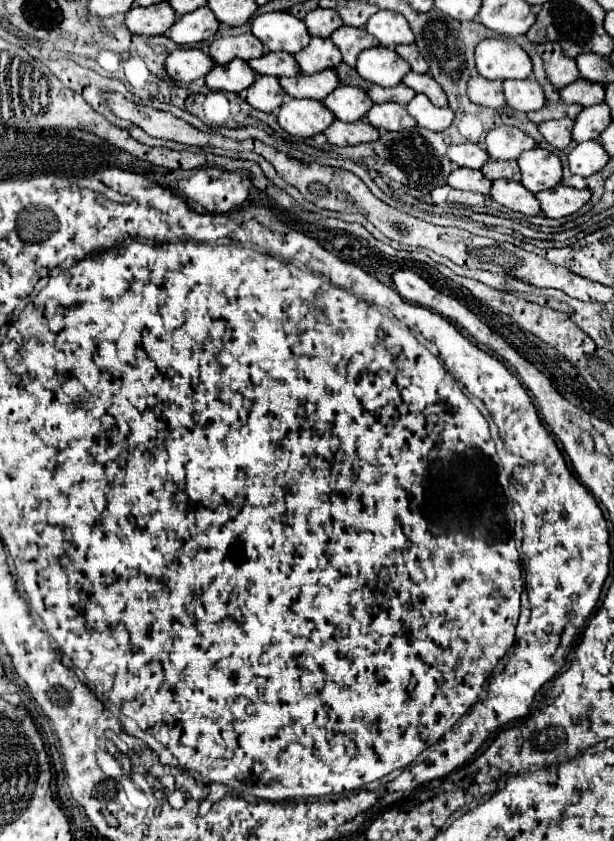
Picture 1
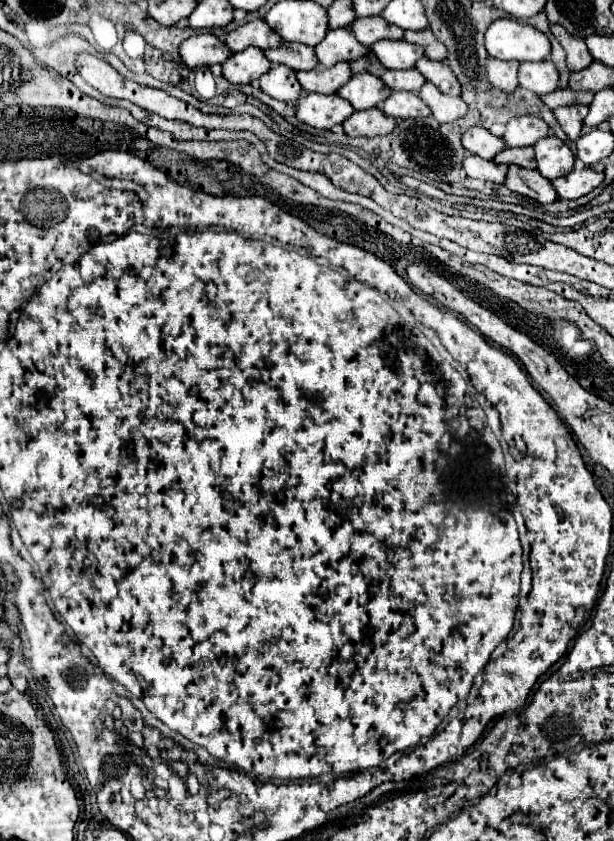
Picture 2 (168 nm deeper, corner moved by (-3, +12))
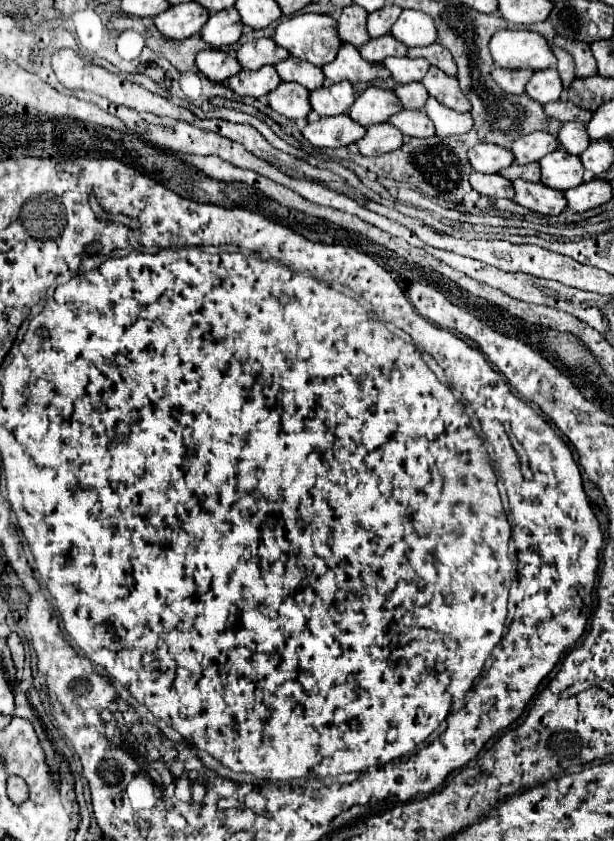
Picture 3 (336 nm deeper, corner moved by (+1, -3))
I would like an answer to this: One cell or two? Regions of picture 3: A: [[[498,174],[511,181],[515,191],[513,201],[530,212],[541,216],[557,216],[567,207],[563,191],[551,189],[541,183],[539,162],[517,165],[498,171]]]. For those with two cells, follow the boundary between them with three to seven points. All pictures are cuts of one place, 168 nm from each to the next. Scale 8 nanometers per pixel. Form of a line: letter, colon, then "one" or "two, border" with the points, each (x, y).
A: two, border (511, 182), (515, 178), (540, 182)

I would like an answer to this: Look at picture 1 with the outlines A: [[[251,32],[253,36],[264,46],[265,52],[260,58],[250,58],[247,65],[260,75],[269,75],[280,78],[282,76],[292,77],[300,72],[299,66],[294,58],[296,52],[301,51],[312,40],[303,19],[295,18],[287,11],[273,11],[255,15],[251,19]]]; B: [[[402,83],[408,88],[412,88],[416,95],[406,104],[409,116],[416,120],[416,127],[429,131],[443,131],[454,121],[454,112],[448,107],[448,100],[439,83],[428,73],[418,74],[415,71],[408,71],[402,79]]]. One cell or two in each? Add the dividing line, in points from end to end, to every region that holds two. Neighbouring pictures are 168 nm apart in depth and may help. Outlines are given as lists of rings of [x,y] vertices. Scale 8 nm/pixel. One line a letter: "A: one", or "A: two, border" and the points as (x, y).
A: two, border (265, 51), (283, 50), (293, 55)
B: two, border (416, 93), (422, 93), (437, 106), (447, 107)

